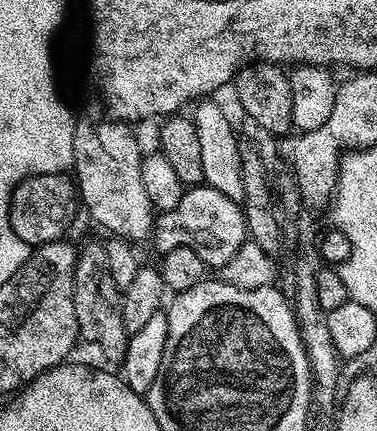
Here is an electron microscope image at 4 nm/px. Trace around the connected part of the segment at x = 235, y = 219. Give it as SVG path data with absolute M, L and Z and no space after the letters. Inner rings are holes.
M187 187L176 207L161 213L157 236L163 249L175 248L183 244L196 250L196 254L200 254L200 258L206 265L221 270L248 239L243 205L239 201L220 194L220 190L215 188Z

